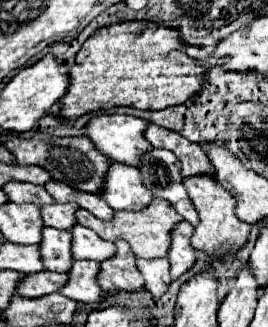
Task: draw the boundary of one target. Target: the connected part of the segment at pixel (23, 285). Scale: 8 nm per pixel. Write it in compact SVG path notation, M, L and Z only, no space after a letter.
M40 271L38 275L24 275L18 283L18 295L22 297L42 297L48 293L58 291L68 281L66 273L52 273L52 271Z

